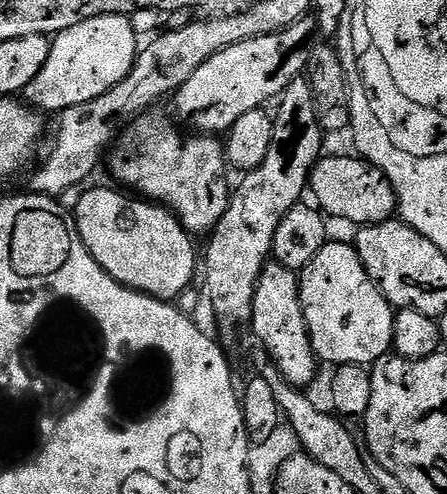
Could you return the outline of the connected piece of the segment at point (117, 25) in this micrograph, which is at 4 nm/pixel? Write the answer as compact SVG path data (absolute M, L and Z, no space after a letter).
M97 16L68 30L58 33L50 40L48 62L28 82L24 93L25 103L43 113L57 114L66 108L92 102L100 94L108 94L116 82L124 82L140 51L140 36L133 32L129 16Z

